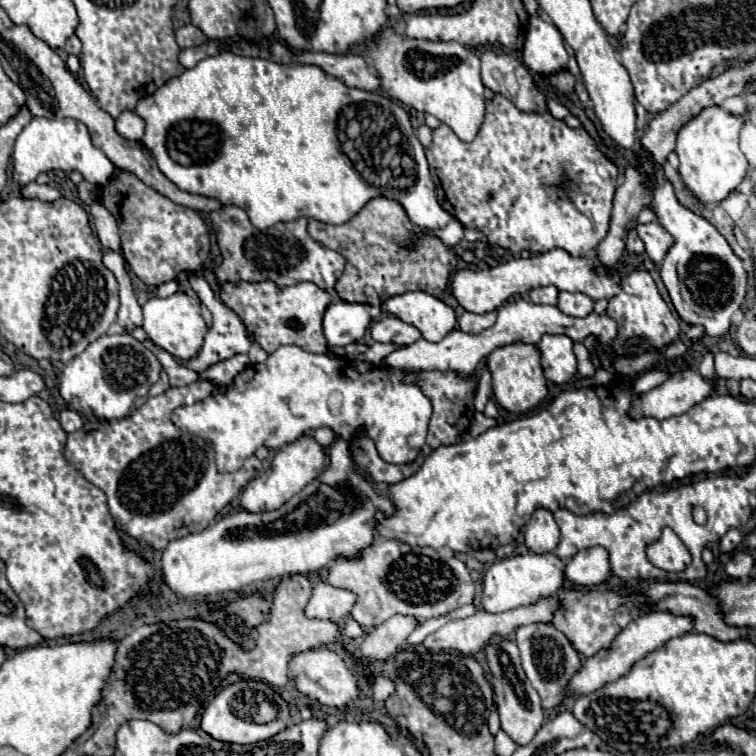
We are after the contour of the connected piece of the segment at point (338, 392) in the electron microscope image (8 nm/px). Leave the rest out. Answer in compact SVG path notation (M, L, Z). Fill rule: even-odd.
M281 346L263 364L249 364L233 382L233 386L219 388L211 400L203 400L193 406L175 410L175 424L187 432L209 438L215 444L217 468L219 472L233 472L241 468L245 458L253 456L259 446L279 450L281 446L295 442L317 428L331 428L337 438L351 442L359 432L367 434L379 452L379 456L389 464L409 464L413 462L427 436L427 424L431 418L431 400L423 394L417 382L405 382L407 370L377 366L369 372L357 372L357 366L347 358L335 358L331 354L313 354L301 350L299 346Z

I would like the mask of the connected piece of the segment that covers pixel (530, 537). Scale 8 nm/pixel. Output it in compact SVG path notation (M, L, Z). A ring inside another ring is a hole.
M535 510L531 520L525 524L525 544L535 554L553 552L559 544L559 528L549 510Z

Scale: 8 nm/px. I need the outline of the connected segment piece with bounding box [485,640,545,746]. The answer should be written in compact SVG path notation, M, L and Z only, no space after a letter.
M503 640L499 644L489 644L485 648L487 654L487 662L493 674L493 690L495 690L495 704L501 716L501 730L505 730L509 734L509 738L519 744L525 746L529 744L535 734L539 732L539 728L543 726L543 708L541 708L541 698L535 692L535 688L531 688L531 682L527 680L523 668L521 668L521 660L519 660L519 648L513 640Z

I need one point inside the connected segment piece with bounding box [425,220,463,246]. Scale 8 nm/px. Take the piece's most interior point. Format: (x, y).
(453, 233)

